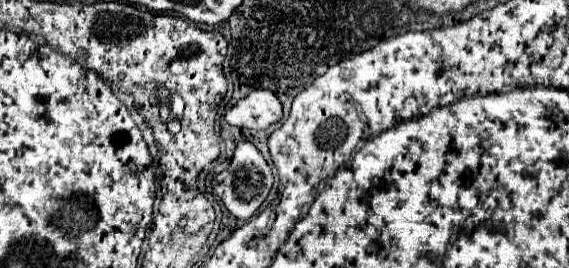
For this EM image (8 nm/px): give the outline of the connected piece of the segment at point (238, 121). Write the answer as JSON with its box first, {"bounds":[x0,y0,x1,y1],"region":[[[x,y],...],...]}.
{"bounds":[225,90,283,130],"region":[[[253,90],[225,116],[231,126],[243,130],[265,130],[283,118],[279,98],[269,90]]]}

